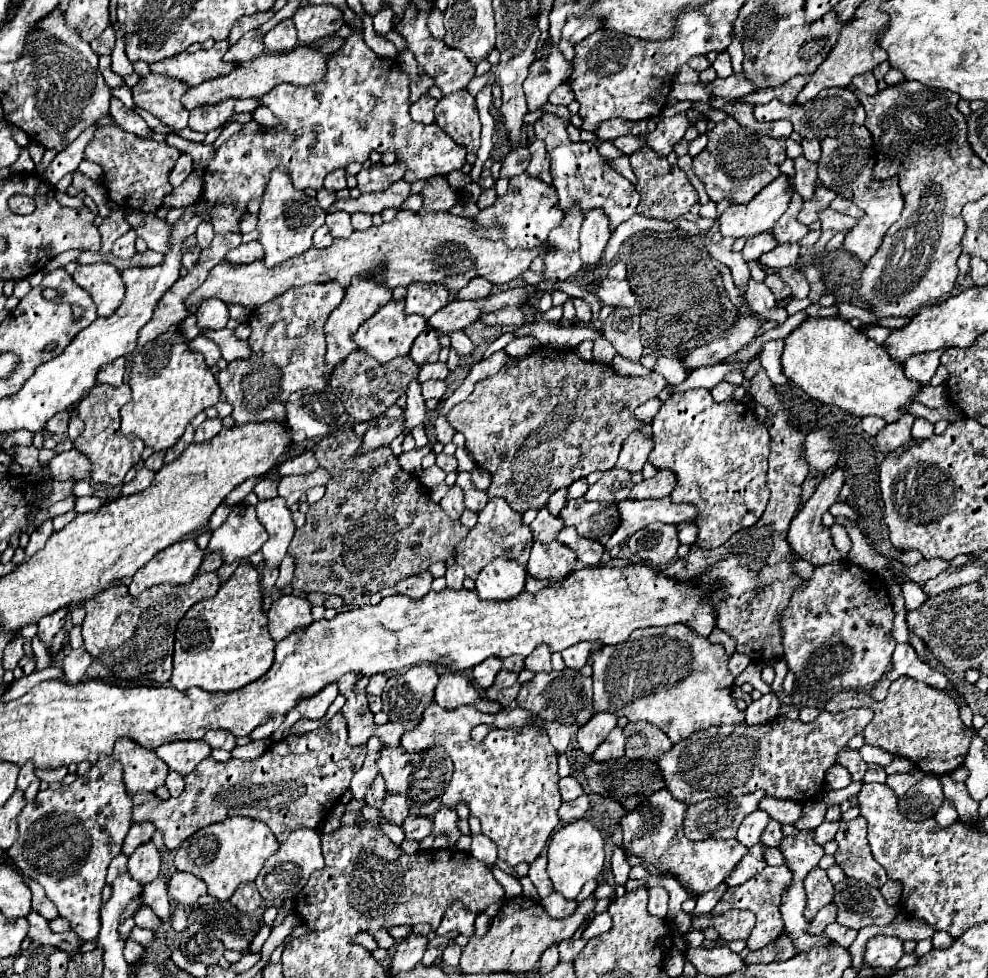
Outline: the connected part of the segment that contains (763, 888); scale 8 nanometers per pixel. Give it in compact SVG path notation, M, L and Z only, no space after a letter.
M767 865L761 873L757 873L755 877L751 877L743 885L729 887L723 893L723 897L717 901L717 905L713 909L713 915L723 915L725 911L729 911L733 907L753 909L753 913L757 915L757 925L753 927L751 935L747 937L747 947L749 947L749 951L759 951L783 933L783 919L779 915L779 903L781 903L781 895L785 893L785 887L789 883L791 883L791 871L785 865L779 865L779 867L769 867Z

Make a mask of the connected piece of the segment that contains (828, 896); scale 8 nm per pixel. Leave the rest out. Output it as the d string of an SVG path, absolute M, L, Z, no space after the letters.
M815 867L805 877L805 891L807 891L807 907L805 907L805 919L817 915L819 909L829 905L833 901L833 883L827 879L825 871Z

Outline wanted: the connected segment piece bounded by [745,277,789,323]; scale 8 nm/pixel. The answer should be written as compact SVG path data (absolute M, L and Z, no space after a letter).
M749 277L747 289L745 289L745 297L747 297L747 303L749 303L751 311L767 317L769 321L783 323L789 317L785 309L779 309L775 305L775 297L771 295L769 287L763 281L755 281L753 277Z

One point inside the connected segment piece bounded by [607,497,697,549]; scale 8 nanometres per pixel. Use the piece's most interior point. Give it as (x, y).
(634, 514)

